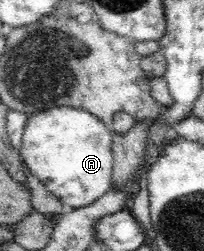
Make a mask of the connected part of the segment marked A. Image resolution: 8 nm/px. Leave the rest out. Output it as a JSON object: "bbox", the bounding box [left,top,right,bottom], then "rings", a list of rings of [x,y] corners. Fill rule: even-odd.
{"bbox":[19,106,113,209],"rings":[[[72,106],[47,108],[28,115],[19,153],[32,175],[62,204],[79,209],[112,188],[113,134],[96,115]]]}

